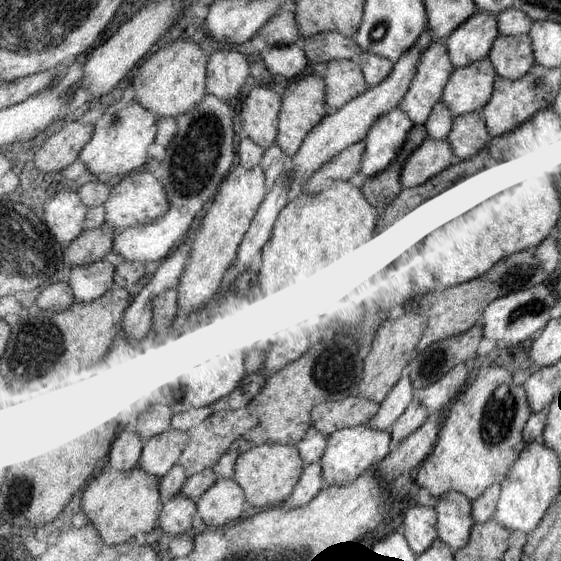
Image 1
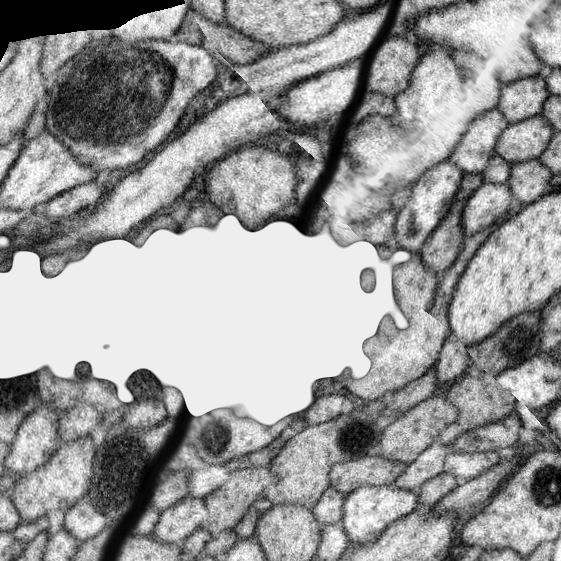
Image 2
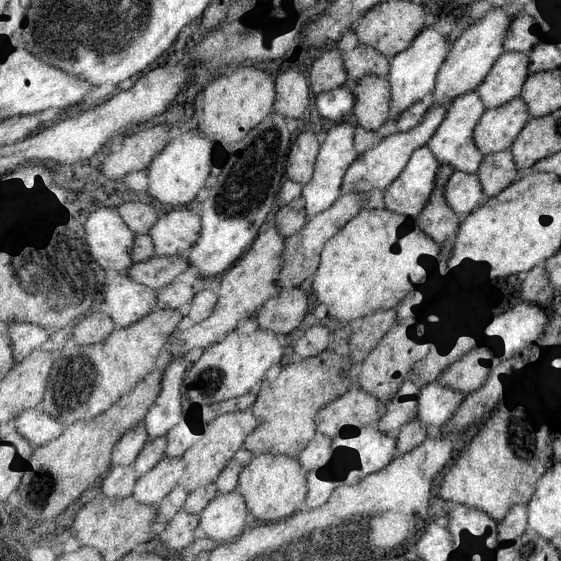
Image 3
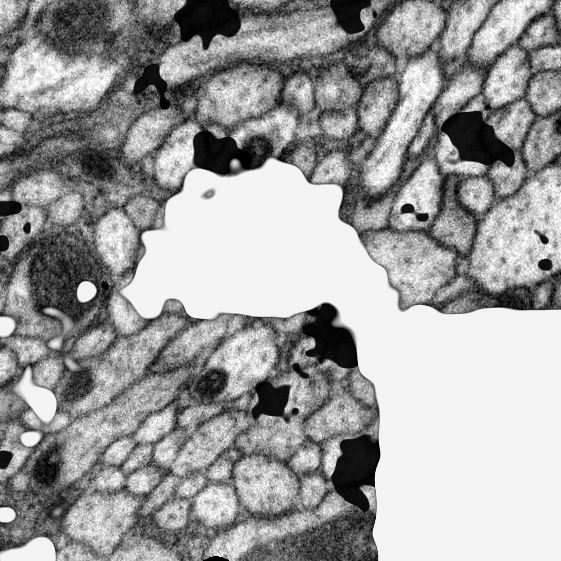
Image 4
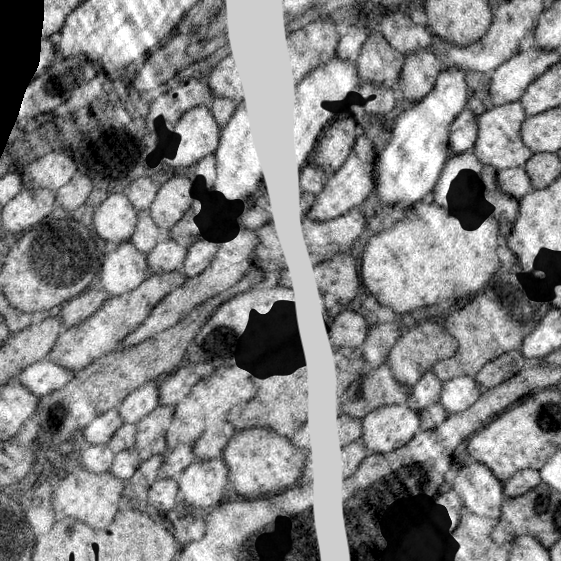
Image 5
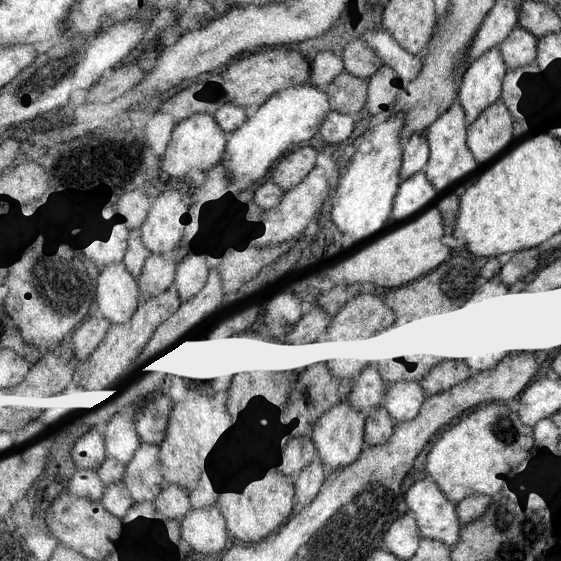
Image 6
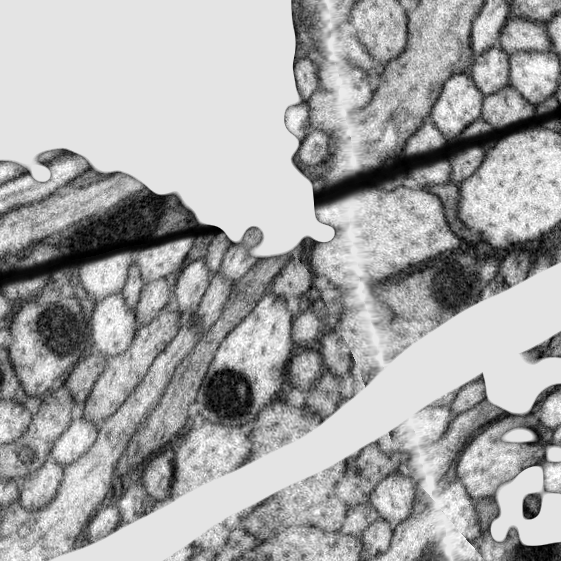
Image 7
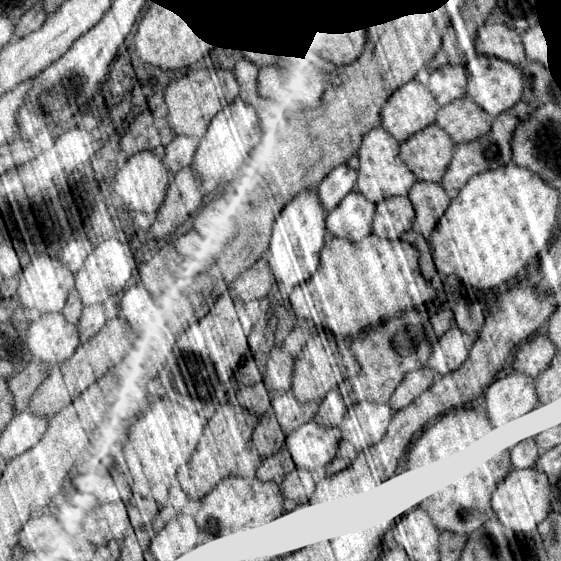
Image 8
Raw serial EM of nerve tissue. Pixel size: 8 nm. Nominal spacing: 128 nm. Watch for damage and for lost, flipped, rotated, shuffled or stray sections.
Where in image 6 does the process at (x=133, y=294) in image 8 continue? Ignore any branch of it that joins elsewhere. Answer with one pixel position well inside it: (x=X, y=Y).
(x=191, y=276)

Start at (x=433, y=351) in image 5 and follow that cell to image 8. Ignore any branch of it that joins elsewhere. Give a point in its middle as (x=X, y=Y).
(x=328, y=361)

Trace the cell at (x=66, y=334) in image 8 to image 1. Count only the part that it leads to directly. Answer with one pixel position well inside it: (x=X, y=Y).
(x=88, y=282)

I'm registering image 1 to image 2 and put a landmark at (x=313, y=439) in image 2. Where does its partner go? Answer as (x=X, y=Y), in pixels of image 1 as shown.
(x=286, y=379)

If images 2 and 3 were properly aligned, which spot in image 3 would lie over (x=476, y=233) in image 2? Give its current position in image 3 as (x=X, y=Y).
(x=459, y=212)

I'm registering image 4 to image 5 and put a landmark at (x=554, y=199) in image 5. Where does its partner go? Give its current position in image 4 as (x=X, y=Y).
(x=515, y=211)

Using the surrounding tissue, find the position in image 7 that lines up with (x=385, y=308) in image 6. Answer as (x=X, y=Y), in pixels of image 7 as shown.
(x=387, y=303)

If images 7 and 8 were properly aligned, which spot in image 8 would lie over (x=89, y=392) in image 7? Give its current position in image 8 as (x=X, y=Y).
(x=37, y=402)

